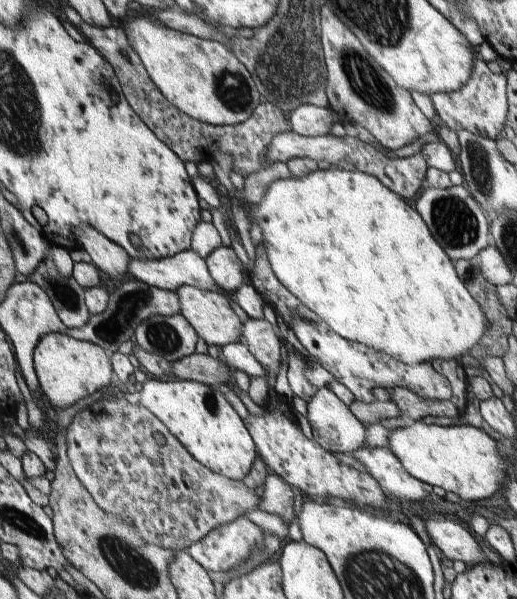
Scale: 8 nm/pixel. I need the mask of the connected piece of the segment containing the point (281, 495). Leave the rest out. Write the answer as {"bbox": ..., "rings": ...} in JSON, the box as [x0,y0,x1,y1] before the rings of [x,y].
{"bbox":[259,473,296,524],"rings":[[[270,473],[260,492],[262,501],[259,510],[280,515],[288,524],[295,519],[296,514],[293,510],[295,493],[282,476]]]}

